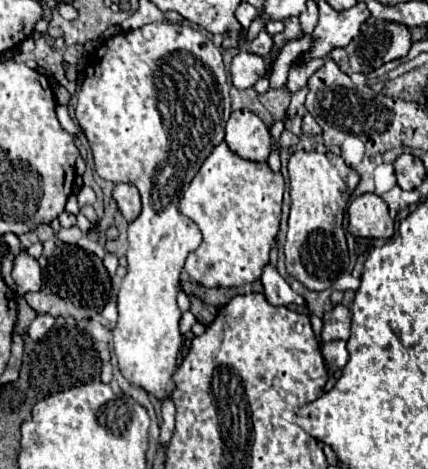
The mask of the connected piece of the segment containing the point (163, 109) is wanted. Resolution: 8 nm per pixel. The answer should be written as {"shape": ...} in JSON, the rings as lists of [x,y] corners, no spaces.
{"shape":[[[155,22],[155,24],[147,24],[147,26],[141,26],[141,28],[135,28],[135,30],[127,30],[127,32],[121,32],[117,36],[113,36],[111,40],[107,40],[93,56],[93,62],[91,62],[91,70],[93,70],[93,76],[85,76],[85,82],[79,90],[79,102],[77,102],[77,108],[75,108],[75,116],[77,116],[77,122],[79,126],[83,128],[87,140],[89,140],[89,146],[91,146],[91,152],[93,152],[93,160],[95,160],[95,170],[97,174],[103,178],[103,180],[111,180],[111,182],[127,182],[127,184],[133,184],[137,186],[137,190],[141,192],[141,202],[143,202],[143,212],[139,214],[139,218],[135,218],[131,224],[129,224],[129,250],[127,250],[127,274],[119,286],[119,300],[117,300],[117,306],[119,306],[119,322],[117,322],[117,328],[113,330],[113,346],[115,346],[115,354],[117,354],[117,360],[119,360],[119,370],[125,378],[129,378],[129,382],[133,382],[133,386],[139,386],[147,392],[151,392],[153,396],[157,396],[159,400],[165,398],[165,396],[171,396],[173,392],[173,372],[177,368],[177,352],[181,348],[181,332],[179,332],[179,318],[181,318],[181,310],[177,308],[177,302],[175,302],[175,296],[177,296],[177,286],[179,286],[179,276],[181,276],[181,270],[183,270],[183,264],[187,260],[187,256],[197,250],[197,246],[201,244],[201,230],[199,226],[185,218],[179,210],[179,198],[183,194],[183,190],[189,186],[189,182],[193,180],[193,176],[199,172],[201,164],[207,160],[207,156],[213,152],[213,148],[217,144],[223,142],[225,138],[225,124],[231,116],[231,98],[229,98],[229,84],[227,84],[227,76],[225,76],[225,66],[223,66],[223,56],[221,56],[221,50],[219,46],[213,44],[213,40],[209,36],[205,36],[201,30],[189,26],[189,24],[179,24],[179,22]]]}

